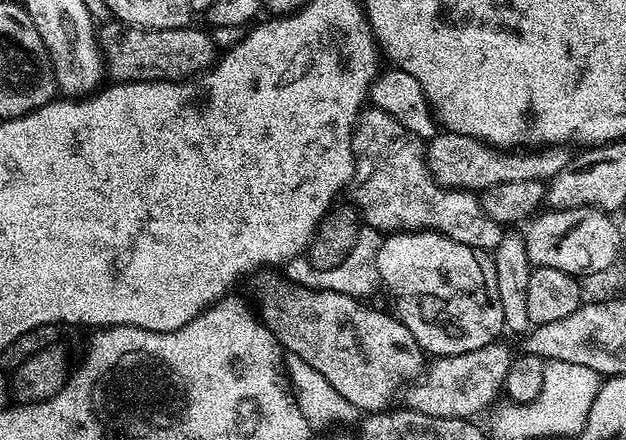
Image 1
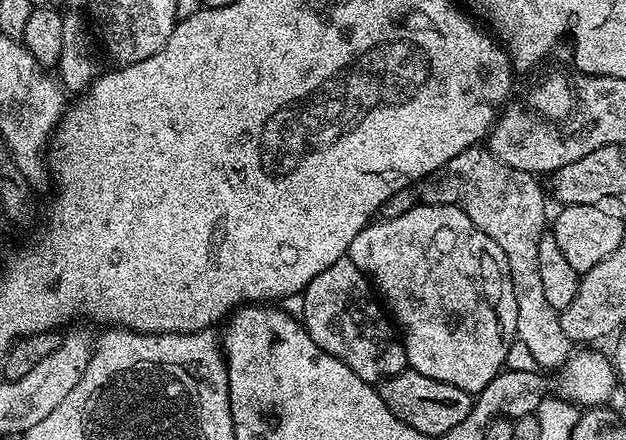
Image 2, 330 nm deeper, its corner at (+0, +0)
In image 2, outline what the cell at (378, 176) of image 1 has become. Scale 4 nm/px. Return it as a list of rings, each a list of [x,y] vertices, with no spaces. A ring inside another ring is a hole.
[[[477,146],[462,150],[462,154],[450,158],[450,162],[419,181],[418,196],[425,204],[449,204],[461,208],[470,218],[470,222],[478,226],[478,230],[482,230],[490,238],[494,238],[498,246],[502,246],[510,266],[510,278],[514,282],[514,302],[518,302],[516,335],[530,349],[533,365],[541,369],[556,370],[568,360],[570,342],[560,325],[560,313],[554,310],[554,306],[550,306],[550,302],[546,302],[542,290],[542,278],[538,270],[538,242],[545,235],[546,220],[544,224],[544,192],[536,180],[539,179],[533,173],[514,170],[514,166],[506,166],[506,162],[499,160],[487,147]]]

